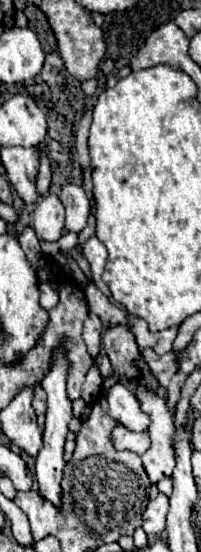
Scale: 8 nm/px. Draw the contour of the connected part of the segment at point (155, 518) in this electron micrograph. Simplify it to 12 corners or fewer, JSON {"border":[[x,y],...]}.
{"border":[[159,493],[143,513],[143,529],[159,535],[165,529],[169,497]]}

